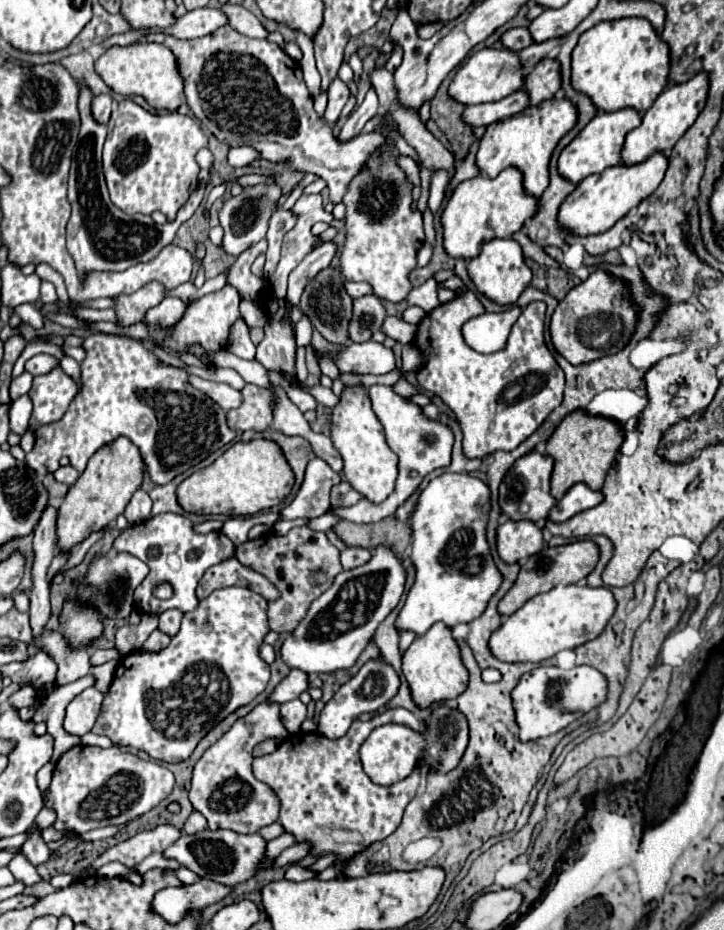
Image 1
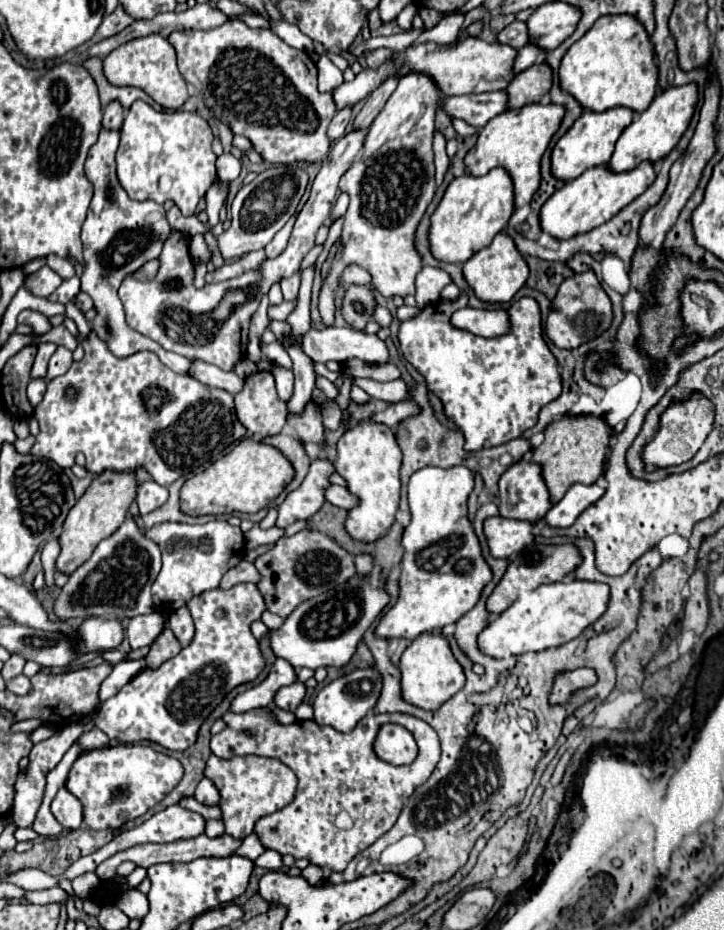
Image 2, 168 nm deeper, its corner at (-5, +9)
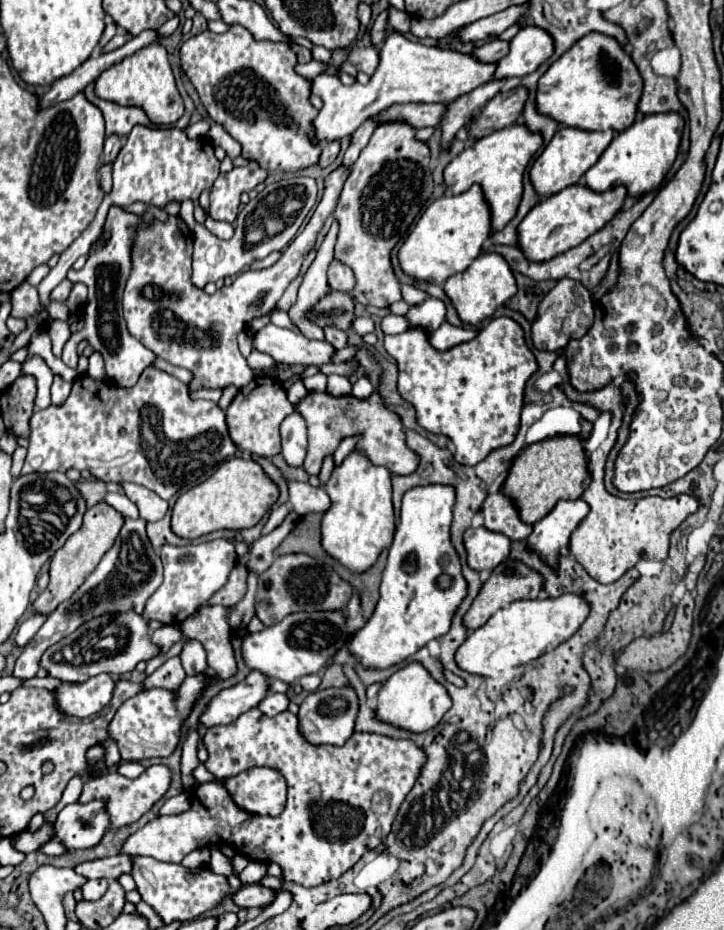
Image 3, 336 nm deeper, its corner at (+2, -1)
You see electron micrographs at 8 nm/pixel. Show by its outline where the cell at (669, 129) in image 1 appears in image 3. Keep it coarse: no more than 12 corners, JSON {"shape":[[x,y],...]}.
{"shape":[[678,113],[638,119],[614,135],[584,185],[656,191],[678,155]]}

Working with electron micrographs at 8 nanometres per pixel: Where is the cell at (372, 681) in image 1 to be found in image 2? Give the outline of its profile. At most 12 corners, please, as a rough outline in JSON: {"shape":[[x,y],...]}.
{"shape":[[375,667],[325,685],[315,721],[341,733],[375,707],[383,675]]}

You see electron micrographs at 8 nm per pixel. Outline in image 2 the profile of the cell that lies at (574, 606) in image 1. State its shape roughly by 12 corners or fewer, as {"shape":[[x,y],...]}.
{"shape":[[609,587],[523,593],[479,635],[489,657],[559,647],[607,611]]}

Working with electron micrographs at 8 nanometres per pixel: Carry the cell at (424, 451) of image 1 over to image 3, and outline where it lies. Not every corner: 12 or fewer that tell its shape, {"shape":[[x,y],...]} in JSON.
{"shape":[[286,481],[292,511],[324,513],[330,499],[324,487]]}

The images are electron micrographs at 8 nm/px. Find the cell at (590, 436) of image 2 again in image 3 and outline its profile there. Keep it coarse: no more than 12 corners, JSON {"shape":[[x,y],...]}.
{"shape":[[576,435],[526,445],[502,493],[528,525],[578,499]]}

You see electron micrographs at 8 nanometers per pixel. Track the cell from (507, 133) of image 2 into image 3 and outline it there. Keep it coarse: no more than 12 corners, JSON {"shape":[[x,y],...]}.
{"shape":[[518,123],[468,145],[444,169],[448,195],[474,183],[496,233],[516,215],[542,137]]}

